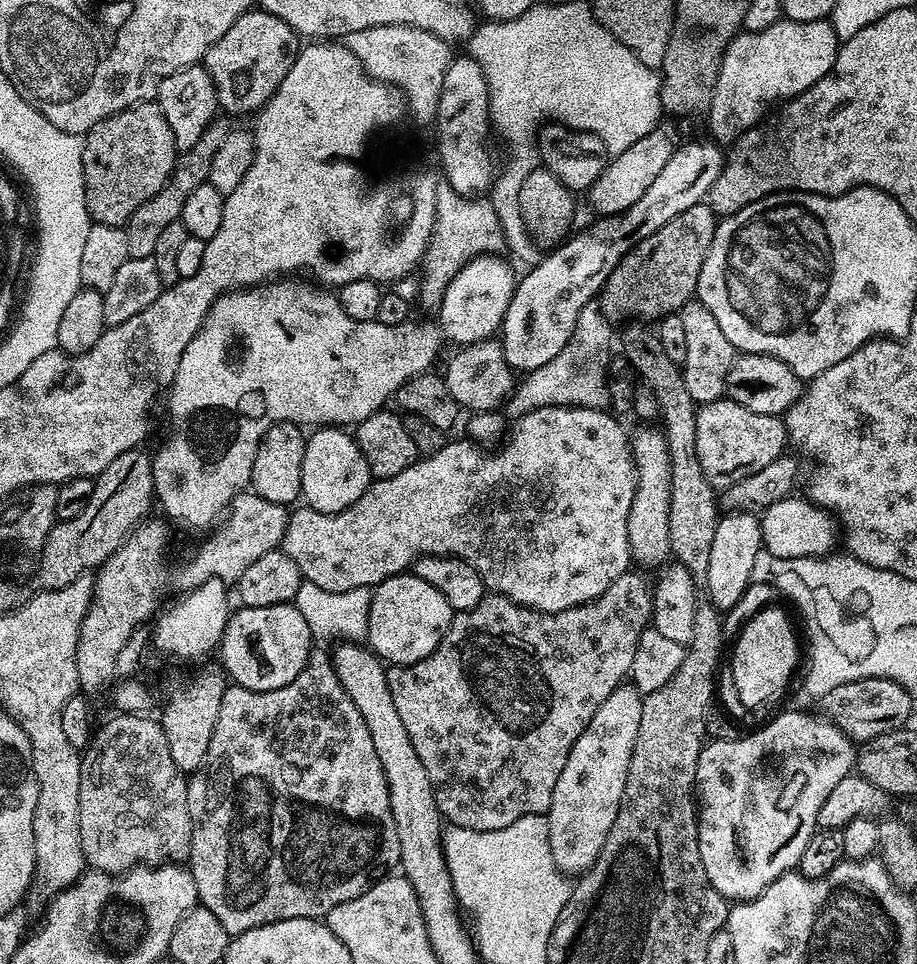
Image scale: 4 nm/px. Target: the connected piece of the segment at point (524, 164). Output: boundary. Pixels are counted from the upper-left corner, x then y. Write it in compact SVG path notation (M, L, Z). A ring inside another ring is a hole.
M544 2L513 20L481 23L466 41L466 52L478 62L478 66L482 66L482 74L488 83L491 131L495 135L497 132L508 147L508 164L499 169L499 173L508 176L508 180L500 184L500 200L512 200L512 212L516 212L518 202L516 189L522 190L526 174L540 164L538 133L545 121L564 124L602 138L612 158L622 154L661 123L661 77L653 69L642 66L629 48L622 46L610 30L600 25L589 5L587 8L584 4Z

